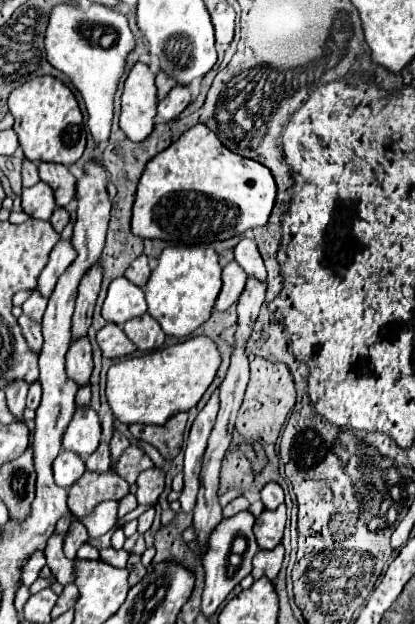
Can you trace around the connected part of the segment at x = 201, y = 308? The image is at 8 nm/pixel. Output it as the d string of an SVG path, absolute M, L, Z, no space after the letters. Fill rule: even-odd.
M171 245L166 247L152 271L144 293L148 313L160 323L166 335L184 337L198 329L212 313L214 301L220 293L222 267L211 245Z

